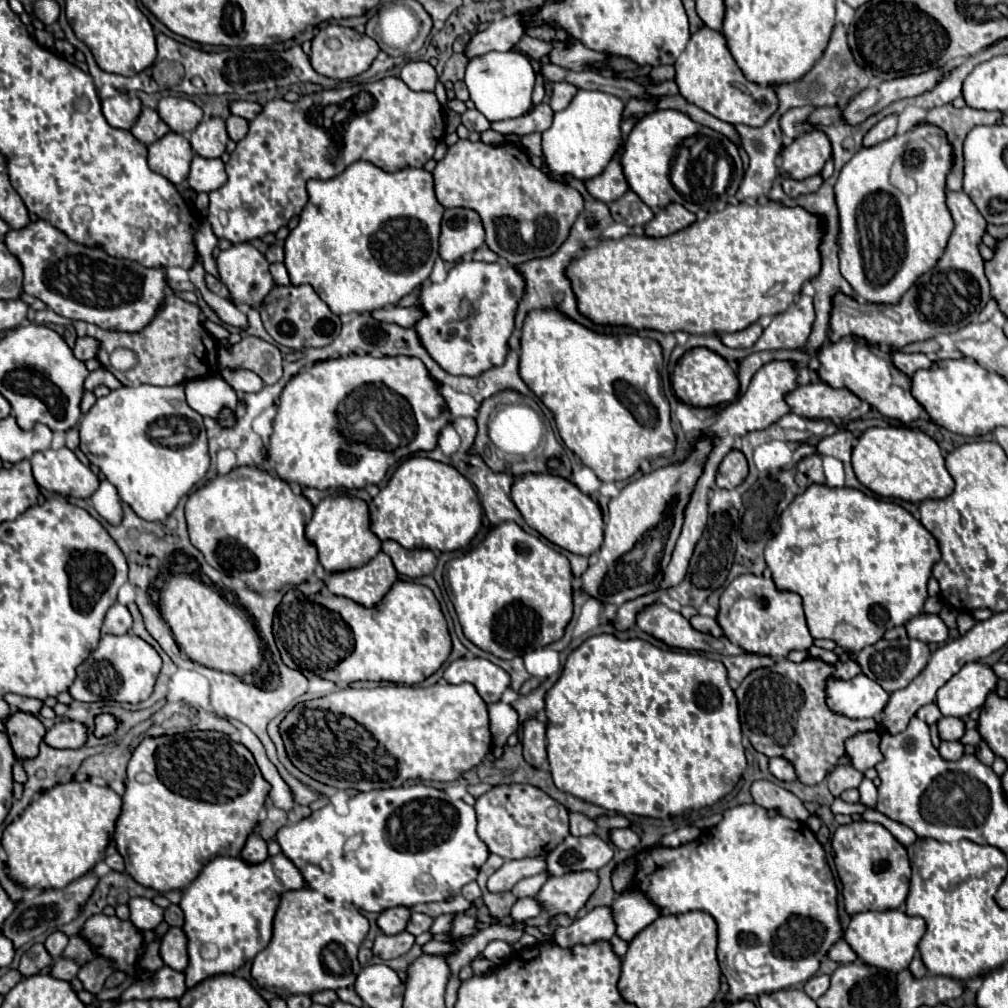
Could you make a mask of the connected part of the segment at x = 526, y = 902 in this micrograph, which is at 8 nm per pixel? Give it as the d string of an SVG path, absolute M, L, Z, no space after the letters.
M524 897L524 899L518 899L510 911L510 915L516 919L516 921L526 921L526 919L532 919L532 917L538 917L542 913L542 905L538 899L534 897Z

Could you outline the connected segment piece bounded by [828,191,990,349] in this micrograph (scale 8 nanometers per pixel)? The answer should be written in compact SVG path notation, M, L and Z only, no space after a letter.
M948 191L946 203L954 219L954 231L948 247L938 265L922 275L914 287L902 297L898 305L870 305L858 303L842 293L834 297L834 311L830 317L830 341L838 341L844 335L862 337L868 343L886 343L894 349L904 345L928 341L938 333L954 333L968 323L978 321L980 311L990 299L990 283L984 273L984 259L980 257L982 235L986 233L986 219L980 215L972 199L964 191Z

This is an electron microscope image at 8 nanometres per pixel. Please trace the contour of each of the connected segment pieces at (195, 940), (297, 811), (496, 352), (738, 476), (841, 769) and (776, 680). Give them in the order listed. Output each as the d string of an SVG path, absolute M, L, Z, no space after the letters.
M278 853L276 857L268 857L266 863L260 865L248 865L242 863L240 857L216 857L212 859L198 875L198 879L184 889L180 907L184 911L184 933L188 939L188 967L186 967L186 985L194 987L202 979L218 973L234 973L238 967L242 967L246 961L254 959L258 951L262 951L270 939L272 939L272 919L278 907L278 899L284 891L290 889L302 889L306 887L306 881L302 873L290 863L290 859L284 853Z
M296 805L296 807L288 813L288 819L290 819L290 823L298 823L298 821L302 821L302 819L310 817L310 815L312 815L312 809L310 809L310 807Z
M478 261L458 263L444 283L426 281L420 287L418 307L424 315L416 321L414 331L428 355L446 373L478 377L506 359L518 295L522 295L522 277L512 267L502 269L498 263Z
M732 449L720 461L718 475L716 475L716 485L722 487L722 489L734 489L736 485L740 485L744 481L746 475L748 475L746 457L740 451Z
M846 763L846 765L838 765L828 775L828 787L834 797L840 797L842 791L858 787L862 783L862 779L864 779L864 775L858 769L854 769L850 763Z
M806 657L802 663L792 663L788 659L780 659L772 667L762 667L752 671L736 689L736 699L738 699L738 709L740 709L740 723L742 723L742 733L750 739L752 747L758 753L764 753L766 757L784 757L792 761L796 767L798 779L806 785L816 785L820 783L834 767L836 763L846 755L846 741L854 737L856 733L866 733L876 729L874 719L850 719L840 713L834 713L826 705L826 679L840 679L848 681L860 673L860 665L856 659L848 661L836 661L836 663L826 663L822 659Z

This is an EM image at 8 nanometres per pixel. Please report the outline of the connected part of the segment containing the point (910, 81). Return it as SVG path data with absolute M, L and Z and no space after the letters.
M936 67L936 69L930 69L920 75L898 77L892 81L882 81L876 87L868 87L868 89L860 91L854 97L854 101L842 109L844 119L846 119L846 123L854 123L854 125L862 123L864 119L882 111L884 107L888 107L890 103L894 103L898 99L916 97L926 91L932 91L944 79L944 75L946 75L946 71L942 67Z

